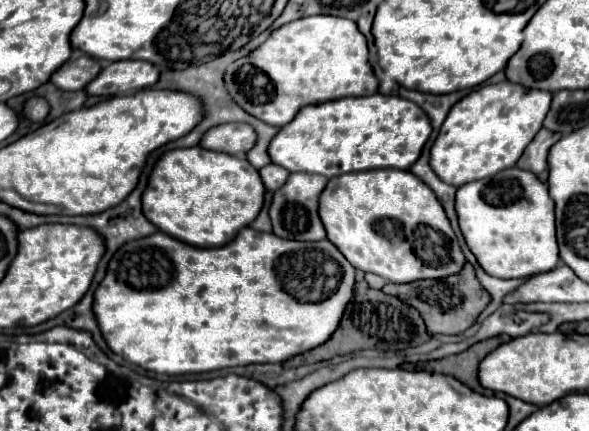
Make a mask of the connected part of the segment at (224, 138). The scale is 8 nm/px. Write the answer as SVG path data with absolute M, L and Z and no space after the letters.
M230 122L230 124L210 128L202 136L200 146L206 148L206 150L216 150L216 152L232 154L232 156L242 156L254 146L254 142L256 142L256 132L254 132L252 126Z

